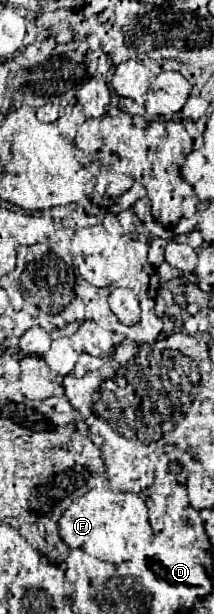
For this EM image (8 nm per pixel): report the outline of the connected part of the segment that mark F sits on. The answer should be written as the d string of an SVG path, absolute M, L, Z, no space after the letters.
M93 487L65 509L59 519L59 537L67 547L79 547L99 561L127 563L135 555L141 555L151 541L145 501L137 493Z

